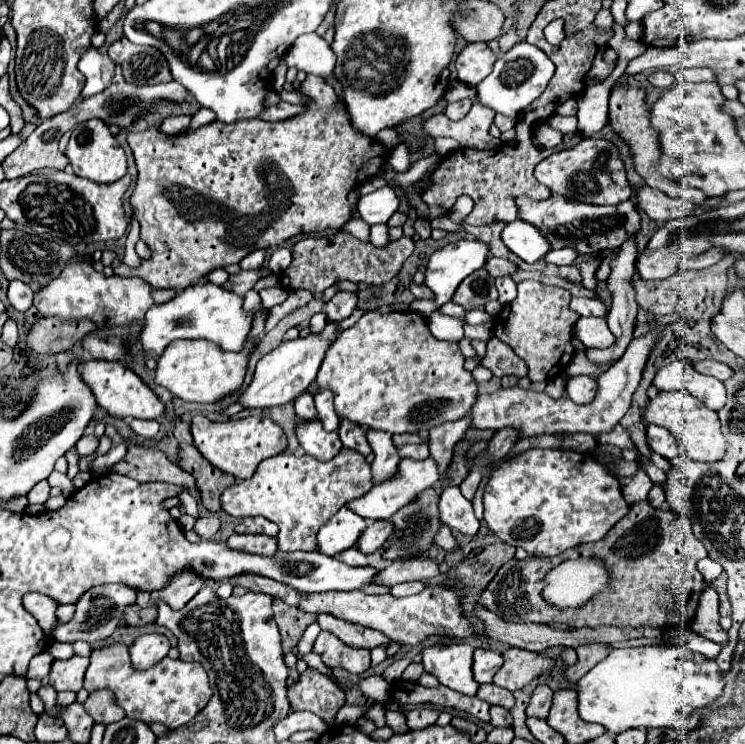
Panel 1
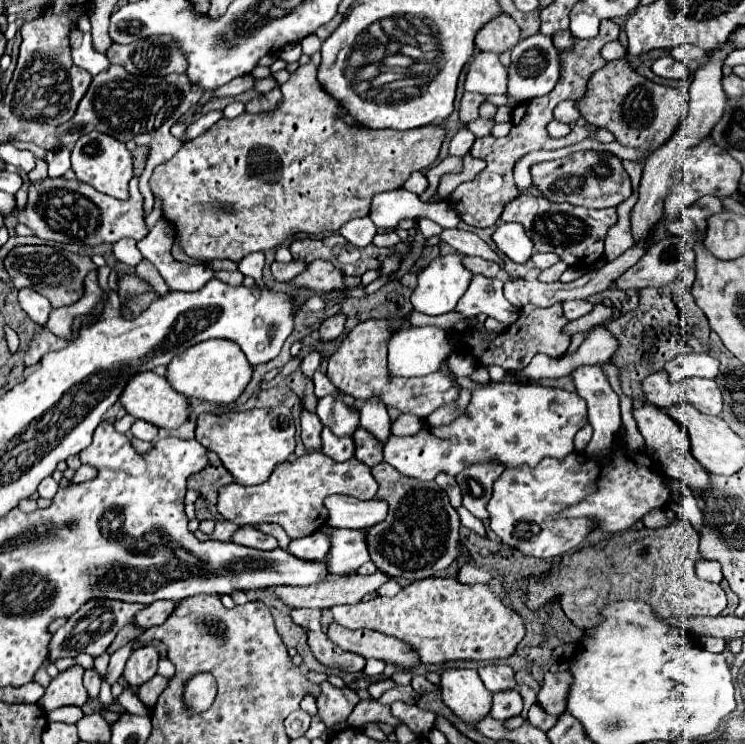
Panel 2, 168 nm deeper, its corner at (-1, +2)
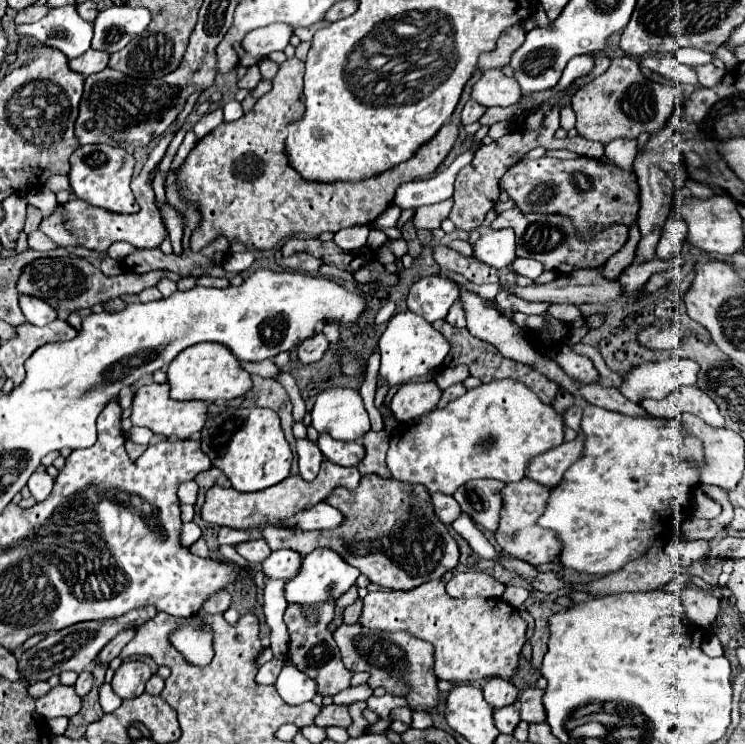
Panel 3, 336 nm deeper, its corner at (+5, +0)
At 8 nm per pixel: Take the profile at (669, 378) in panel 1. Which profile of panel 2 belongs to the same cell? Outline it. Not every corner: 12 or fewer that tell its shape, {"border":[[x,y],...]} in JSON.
{"border":[[658,371],[642,381],[648,403],[660,409],[690,403],[722,413],[714,379],[668,383]]}

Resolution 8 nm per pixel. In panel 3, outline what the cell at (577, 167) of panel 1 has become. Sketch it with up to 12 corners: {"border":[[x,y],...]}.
{"border":[[592,157],[522,159],[500,179],[524,213],[630,225],[636,177]]}

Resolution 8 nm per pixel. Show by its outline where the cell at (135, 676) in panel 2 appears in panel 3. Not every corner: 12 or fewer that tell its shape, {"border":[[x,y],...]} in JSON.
{"border":[[124,661],[112,679],[122,699],[144,693],[152,671],[144,661]]}

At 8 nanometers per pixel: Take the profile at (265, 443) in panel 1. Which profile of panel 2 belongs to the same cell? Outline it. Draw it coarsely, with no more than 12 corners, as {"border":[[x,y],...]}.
{"border":[[286,405],[198,417],[196,439],[236,483],[294,453]]}

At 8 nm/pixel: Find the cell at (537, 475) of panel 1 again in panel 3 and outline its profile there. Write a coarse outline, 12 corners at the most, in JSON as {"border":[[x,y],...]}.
{"border":[[530,477],[502,489],[498,545],[530,565],[562,543],[536,525],[550,497]]}

